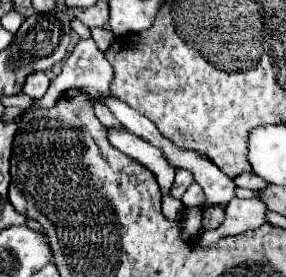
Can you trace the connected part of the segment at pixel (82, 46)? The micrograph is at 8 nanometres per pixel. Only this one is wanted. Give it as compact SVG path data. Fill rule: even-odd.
M92 38L87 39L87 41L81 39L81 41L77 43L77 47L73 49L73 53L69 55L69 59L65 61L63 71L51 81L51 85L49 85L49 89L47 89L47 95L45 95L43 99L39 99L31 109L49 109L49 107L53 107L53 105L59 101L61 93L67 91L67 89L73 89L73 87L85 91L85 93L91 95L95 101L103 103L103 99L111 95L111 91L109 91L111 79L113 79L113 67L111 67L111 63L105 59L105 55L97 49L95 41L93 41Z

